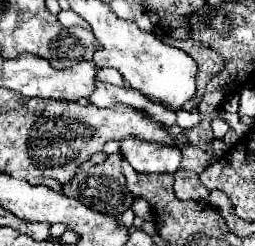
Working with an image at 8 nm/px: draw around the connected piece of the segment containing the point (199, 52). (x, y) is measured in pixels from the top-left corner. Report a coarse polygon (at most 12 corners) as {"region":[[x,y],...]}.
{"region":[[161,40],[185,50],[199,64],[197,94],[185,110],[201,102],[207,82],[225,66],[225,58],[199,40]]}

